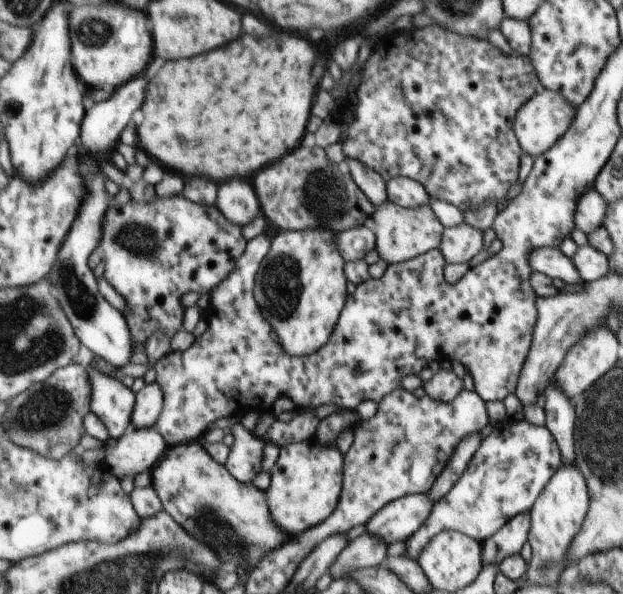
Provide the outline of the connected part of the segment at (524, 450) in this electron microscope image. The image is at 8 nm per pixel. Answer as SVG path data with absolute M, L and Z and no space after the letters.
M506 417L503 421L493 425L492 433L480 441L477 453L474 454L466 471L460 475L460 479L456 481L454 487L443 499L432 503L431 515L415 533L404 541L406 548L403 557L417 561L422 550L428 545L428 541L445 530L461 532L477 541L487 540L488 537L503 528L509 520L530 509L560 465L559 446L545 426L538 427L525 420L509 420Z

